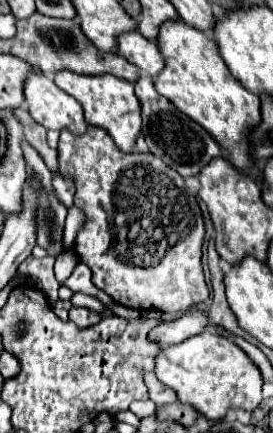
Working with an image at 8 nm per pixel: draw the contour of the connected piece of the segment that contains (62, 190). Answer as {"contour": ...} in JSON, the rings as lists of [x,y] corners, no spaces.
{"contour":[[[58,173],[58,175],[54,175],[52,185],[54,185],[56,195],[58,195],[58,199],[62,201],[62,205],[64,205],[66,209],[70,209],[70,207],[72,207],[72,195],[74,195],[74,185],[72,185],[72,181],[60,177],[60,173]]]}

